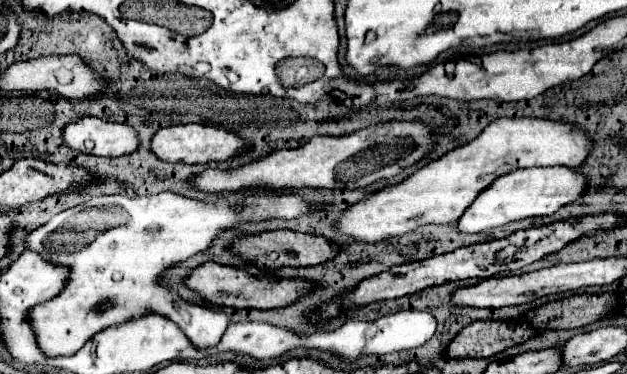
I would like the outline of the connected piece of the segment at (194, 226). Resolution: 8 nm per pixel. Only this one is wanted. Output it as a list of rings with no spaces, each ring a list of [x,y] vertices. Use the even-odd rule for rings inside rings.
[[[164,191],[152,197],[94,197],[74,209],[62,211],[26,237],[28,249],[70,267],[70,279],[62,295],[30,311],[38,345],[46,357],[74,355],[94,333],[154,311],[178,323],[196,347],[214,347],[228,327],[226,313],[184,301],[168,291],[160,283],[164,271],[206,251],[222,231],[236,227],[240,221],[296,219],[326,207],[328,203],[314,203],[296,195],[260,195],[246,197],[242,203],[230,203],[222,197],[216,201],[196,201]],[[102,303],[108,303],[108,307],[98,311],[96,305]]]

